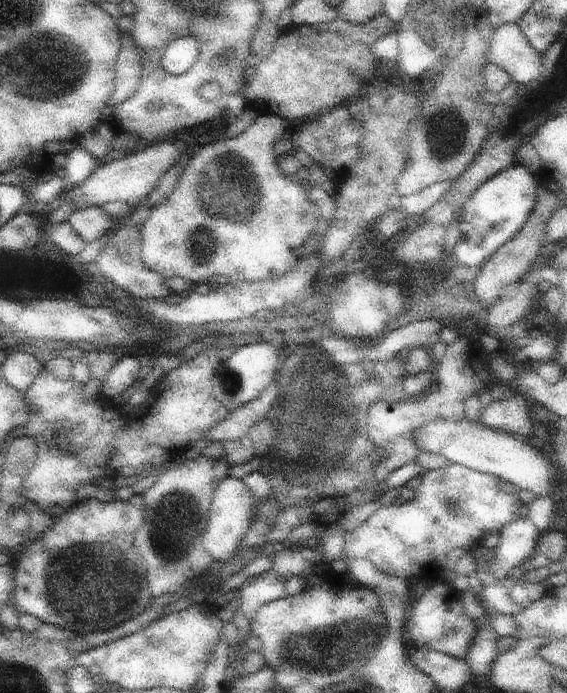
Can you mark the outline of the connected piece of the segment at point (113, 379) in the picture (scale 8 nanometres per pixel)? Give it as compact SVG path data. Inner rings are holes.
M123 356L109 372L107 380L103 382L103 392L101 396L107 398L117 398L121 396L123 390L127 390L129 386L137 386L139 384L139 368L143 362L139 362L135 356Z

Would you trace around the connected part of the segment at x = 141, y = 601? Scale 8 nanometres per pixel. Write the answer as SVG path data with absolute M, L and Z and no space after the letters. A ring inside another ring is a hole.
M145 486L137 488L135 494L125 502L101 502L97 498L85 498L81 502L77 500L69 510L55 518L53 524L21 552L19 562L13 566L15 588L11 600L15 602L17 612L37 616L43 624L61 626L83 636L121 626L123 622L147 610L153 596L147 582L145 562L135 546L135 534L145 522L145 500L143 492L139 490L145 490Z

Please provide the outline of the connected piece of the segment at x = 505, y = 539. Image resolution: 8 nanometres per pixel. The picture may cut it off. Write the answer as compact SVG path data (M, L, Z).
M519 516L499 532L499 544L493 548L491 572L497 580L505 580L517 566L529 562L537 554L541 532L529 516Z

